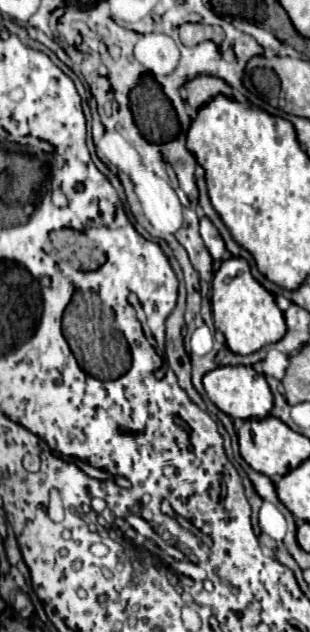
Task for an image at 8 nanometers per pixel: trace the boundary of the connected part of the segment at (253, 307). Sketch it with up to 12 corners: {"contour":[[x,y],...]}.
{"contour":[[242,257],[222,261],[212,315],[240,355],[276,343],[284,313]]}

